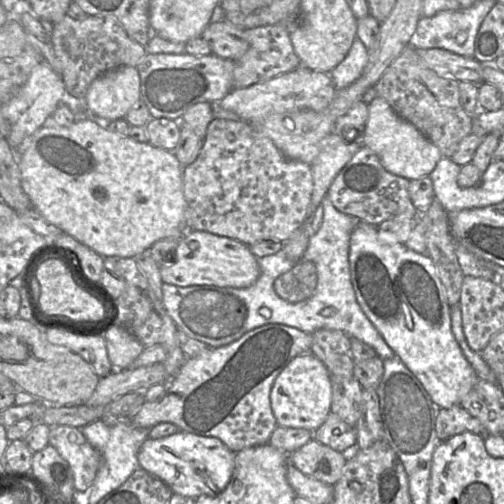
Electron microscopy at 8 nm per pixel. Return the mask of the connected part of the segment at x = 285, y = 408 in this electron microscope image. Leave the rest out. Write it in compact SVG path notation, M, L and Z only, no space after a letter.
M312 353L294 357L276 377L270 401L278 426L304 428L314 433L331 412L331 376L326 366Z

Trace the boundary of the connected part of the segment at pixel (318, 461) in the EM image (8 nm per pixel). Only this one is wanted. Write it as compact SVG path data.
M314 437L290 454L292 463L303 474L334 486L347 460L342 452L318 442Z

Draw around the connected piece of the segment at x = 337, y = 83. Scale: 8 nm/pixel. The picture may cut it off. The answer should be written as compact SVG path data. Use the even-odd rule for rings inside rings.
M355 37L346 57L329 73L336 90L341 90L362 74L368 63L368 49Z

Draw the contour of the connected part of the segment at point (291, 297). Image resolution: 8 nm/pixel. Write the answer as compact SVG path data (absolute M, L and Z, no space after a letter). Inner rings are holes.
M300 260L274 283L277 295L290 303L310 298L317 286L317 270L311 261Z

